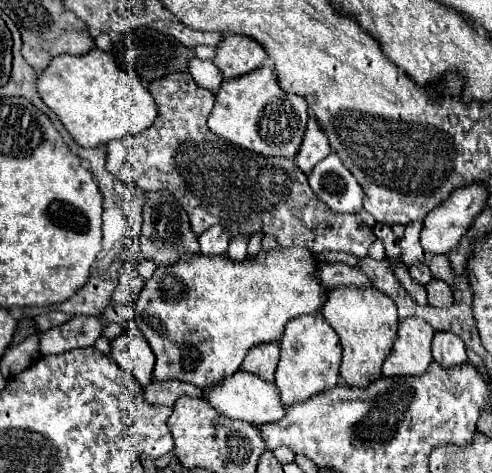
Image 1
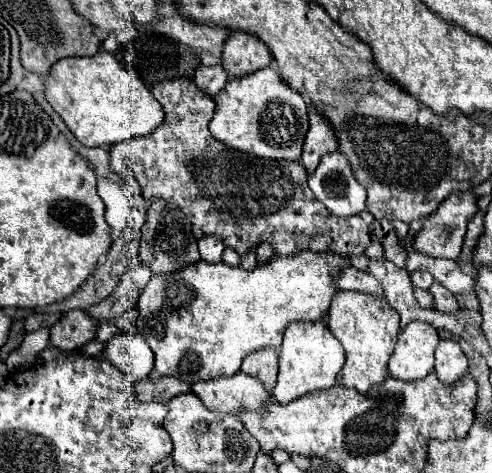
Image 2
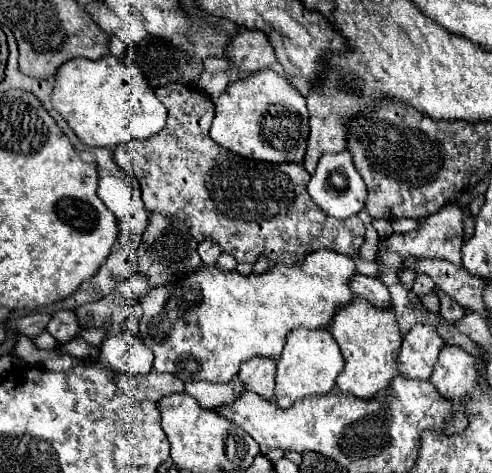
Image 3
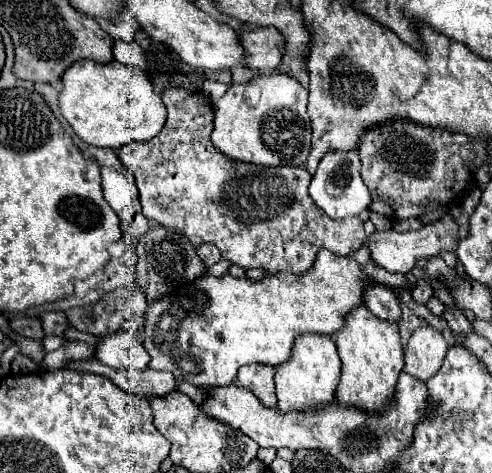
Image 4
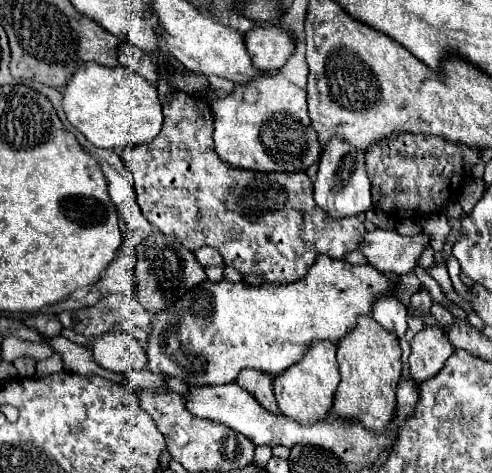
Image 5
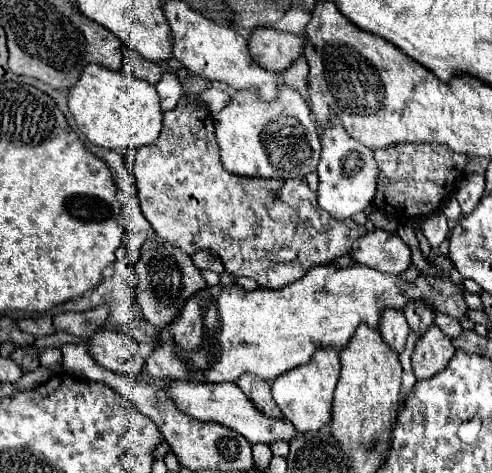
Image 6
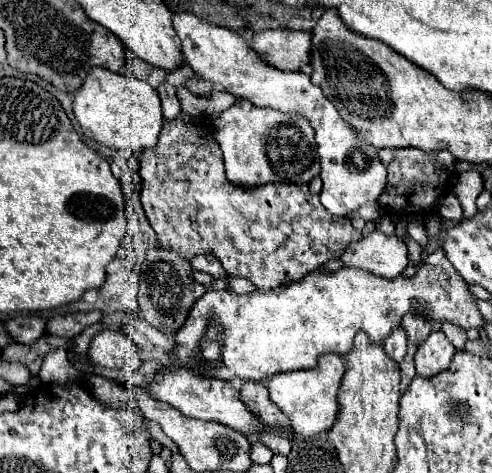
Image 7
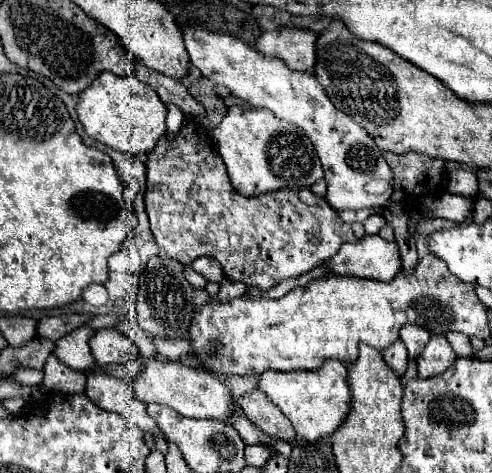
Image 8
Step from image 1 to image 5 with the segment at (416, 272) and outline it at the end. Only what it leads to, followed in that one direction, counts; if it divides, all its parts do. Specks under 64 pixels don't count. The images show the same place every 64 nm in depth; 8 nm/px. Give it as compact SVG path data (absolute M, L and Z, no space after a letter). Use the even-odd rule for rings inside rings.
M420 288L420 290L414 292L412 298L410 298L408 314L414 316L414 318L418 318L418 320L422 320L424 316L430 314L430 306L432 306L432 298L430 298L428 290L426 290L426 288Z

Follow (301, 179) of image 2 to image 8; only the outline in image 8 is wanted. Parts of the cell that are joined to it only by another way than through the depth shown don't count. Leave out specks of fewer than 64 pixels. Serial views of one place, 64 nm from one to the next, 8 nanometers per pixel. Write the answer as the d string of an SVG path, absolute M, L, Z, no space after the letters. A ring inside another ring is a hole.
M188 118L176 140L168 144L166 138L160 138L160 144L156 144L146 160L148 188L144 202L150 218L150 228L158 246L172 260L188 266L198 256L210 256L222 264L224 276L228 280L268 290L284 278L296 278L320 266L324 260L328 260L328 256L334 256L344 242L356 242L350 224L342 222L338 214L332 212L330 204L324 198L316 196L310 188L296 188L296 192L288 192L288 188L284 188L256 198L238 194L230 184L230 176L224 162L220 160L220 154L208 140L200 138L198 132L200 126L192 118Z

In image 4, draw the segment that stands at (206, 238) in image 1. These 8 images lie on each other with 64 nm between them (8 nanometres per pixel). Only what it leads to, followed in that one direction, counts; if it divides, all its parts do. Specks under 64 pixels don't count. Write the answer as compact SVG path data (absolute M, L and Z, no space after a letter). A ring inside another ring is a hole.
M204 244L204 246L198 246L198 256L200 256L200 260L206 264L206 266L212 266L212 264L216 264L222 256L220 256L220 252L218 252L218 248L214 246L214 244Z

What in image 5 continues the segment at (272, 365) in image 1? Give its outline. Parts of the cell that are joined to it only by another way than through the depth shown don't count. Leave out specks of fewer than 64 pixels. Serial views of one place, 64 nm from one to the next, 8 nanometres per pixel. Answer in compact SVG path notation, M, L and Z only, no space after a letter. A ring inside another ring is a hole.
M246 368L244 372L240 372L236 384L244 388L246 392L252 392L252 396L258 400L258 404L264 410L272 414L280 414L274 392L272 392L272 376L264 376L264 372L252 372Z

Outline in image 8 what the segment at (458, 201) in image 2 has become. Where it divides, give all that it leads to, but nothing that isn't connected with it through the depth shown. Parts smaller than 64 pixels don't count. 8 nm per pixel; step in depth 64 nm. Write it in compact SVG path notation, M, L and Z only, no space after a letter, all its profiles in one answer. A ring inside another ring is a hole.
M378 234L364 236L356 244L342 244L326 266L330 274L390 282L400 270L400 252L396 242L386 242Z

